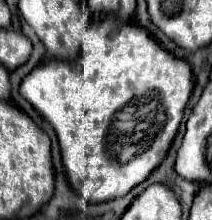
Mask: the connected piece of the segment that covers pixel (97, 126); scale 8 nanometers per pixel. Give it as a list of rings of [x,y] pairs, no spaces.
[[[104,16],[102,20],[94,22],[84,38],[82,38],[82,44],[80,48],[80,57],[71,62],[62,62],[62,60],[44,60],[42,64],[38,64],[22,82],[20,82],[20,94],[48,120],[48,124],[54,128],[56,136],[58,136],[58,142],[60,142],[60,150],[62,150],[62,162],[64,162],[64,170],[66,170],[66,176],[68,176],[68,182],[70,186],[88,202],[106,202],[106,200],[112,200],[112,198],[120,198],[124,194],[128,194],[136,184],[144,182],[152,170],[158,168],[158,164],[166,158],[168,154],[168,148],[178,132],[178,126],[182,122],[182,116],[184,116],[184,108],[186,108],[186,102],[192,94],[192,70],[188,66],[188,62],[176,58],[174,54],[166,52],[164,48],[160,48],[140,26],[136,24],[130,24],[130,22],[120,22],[116,18],[108,18]]]

